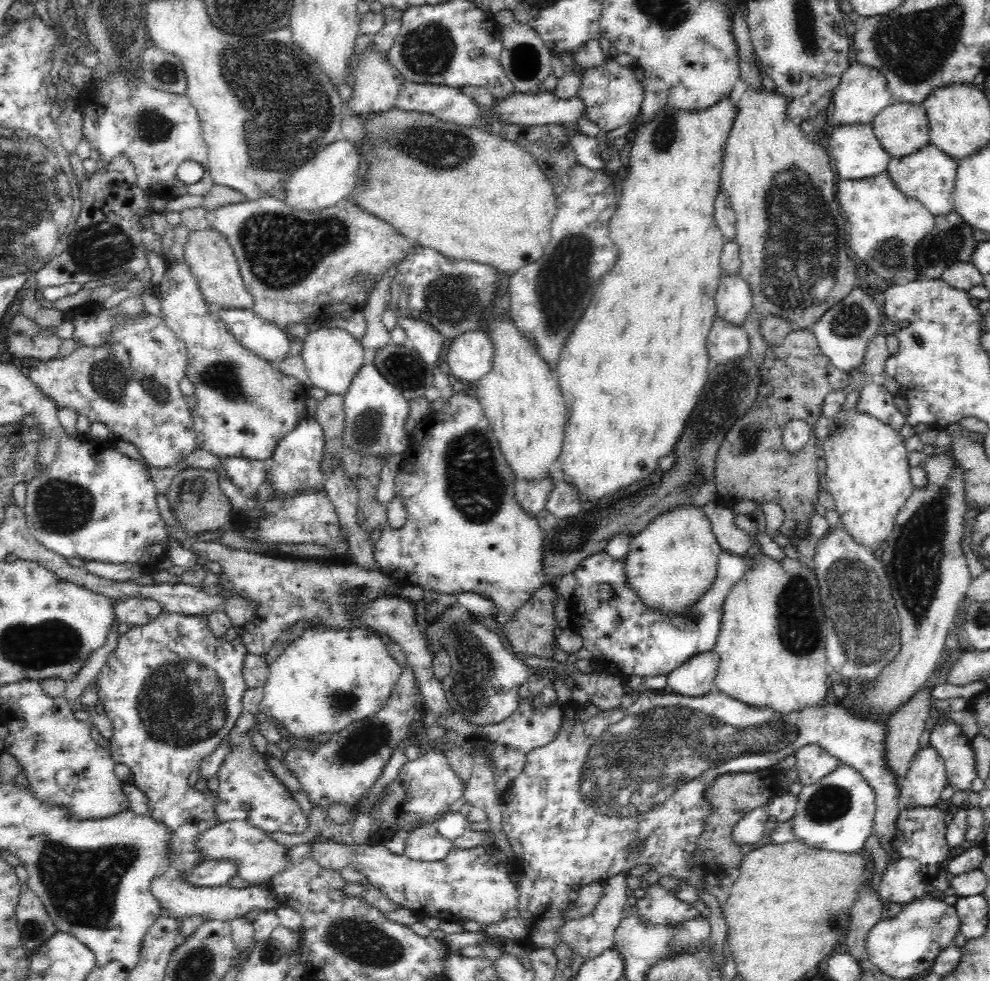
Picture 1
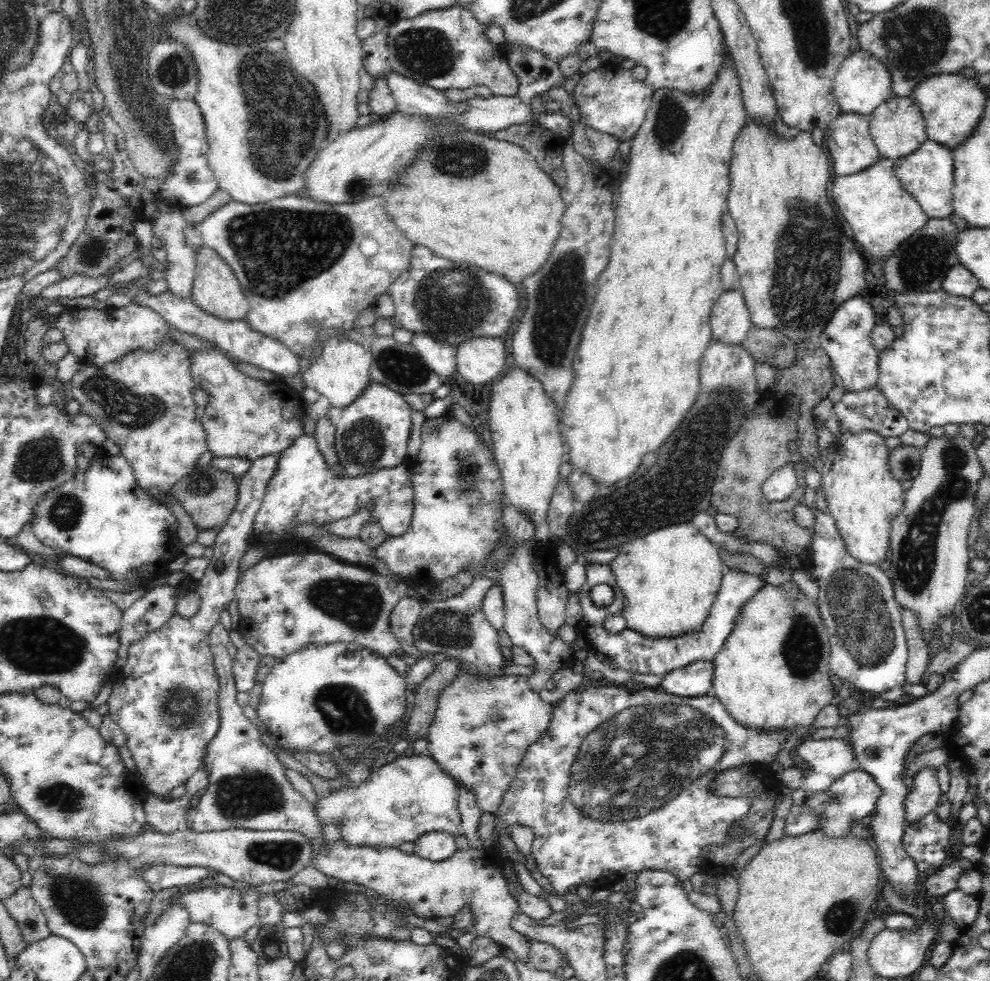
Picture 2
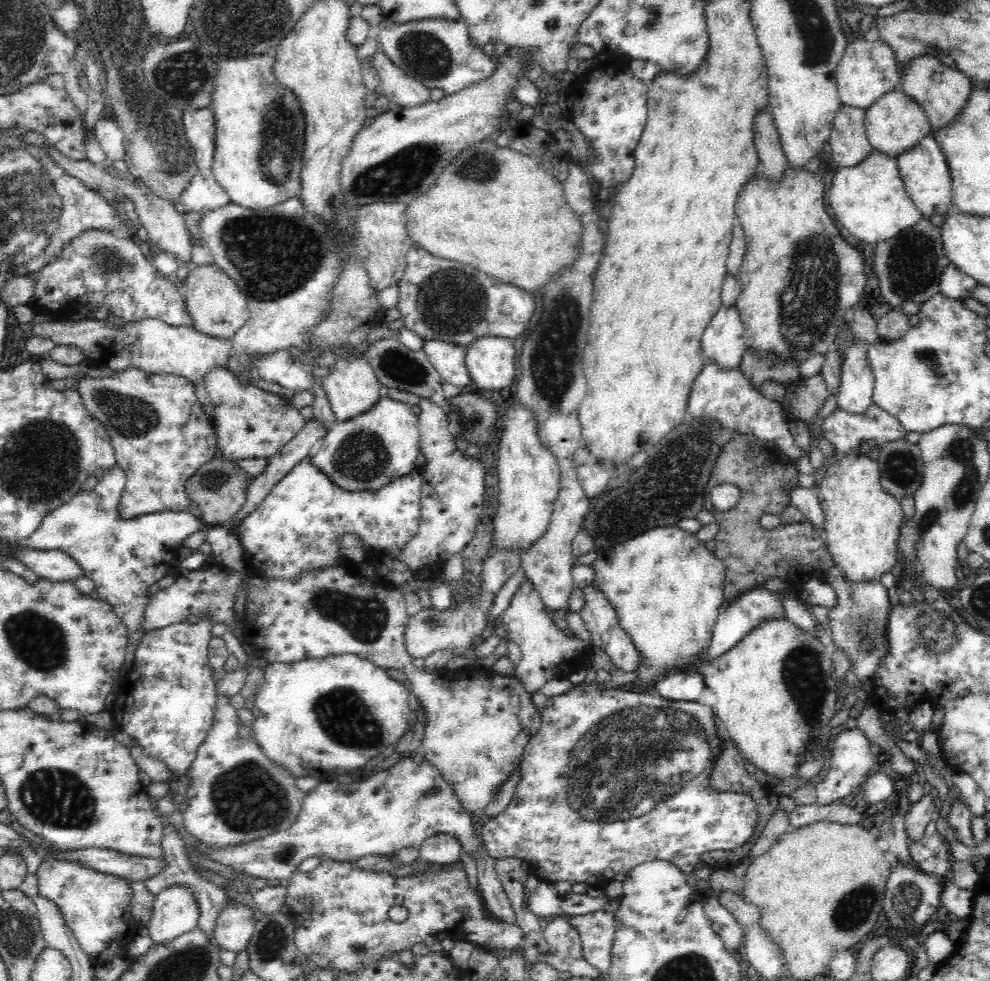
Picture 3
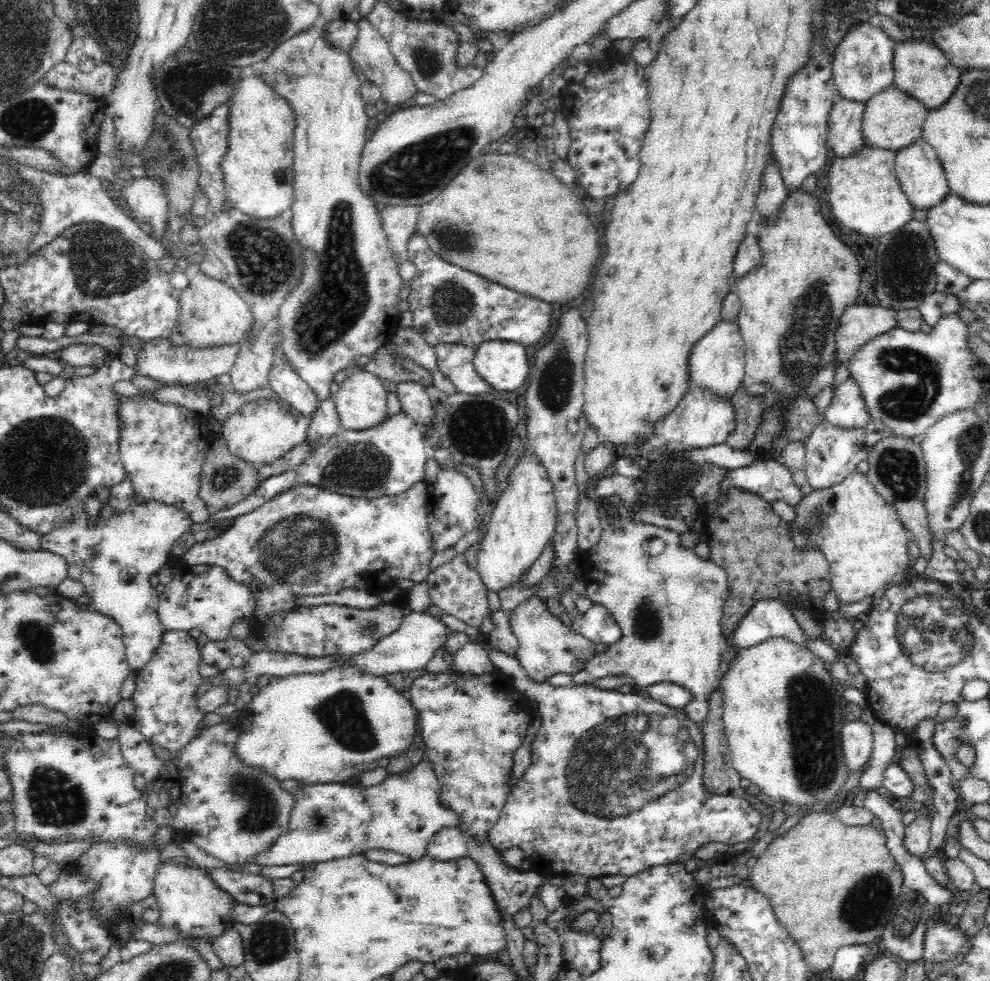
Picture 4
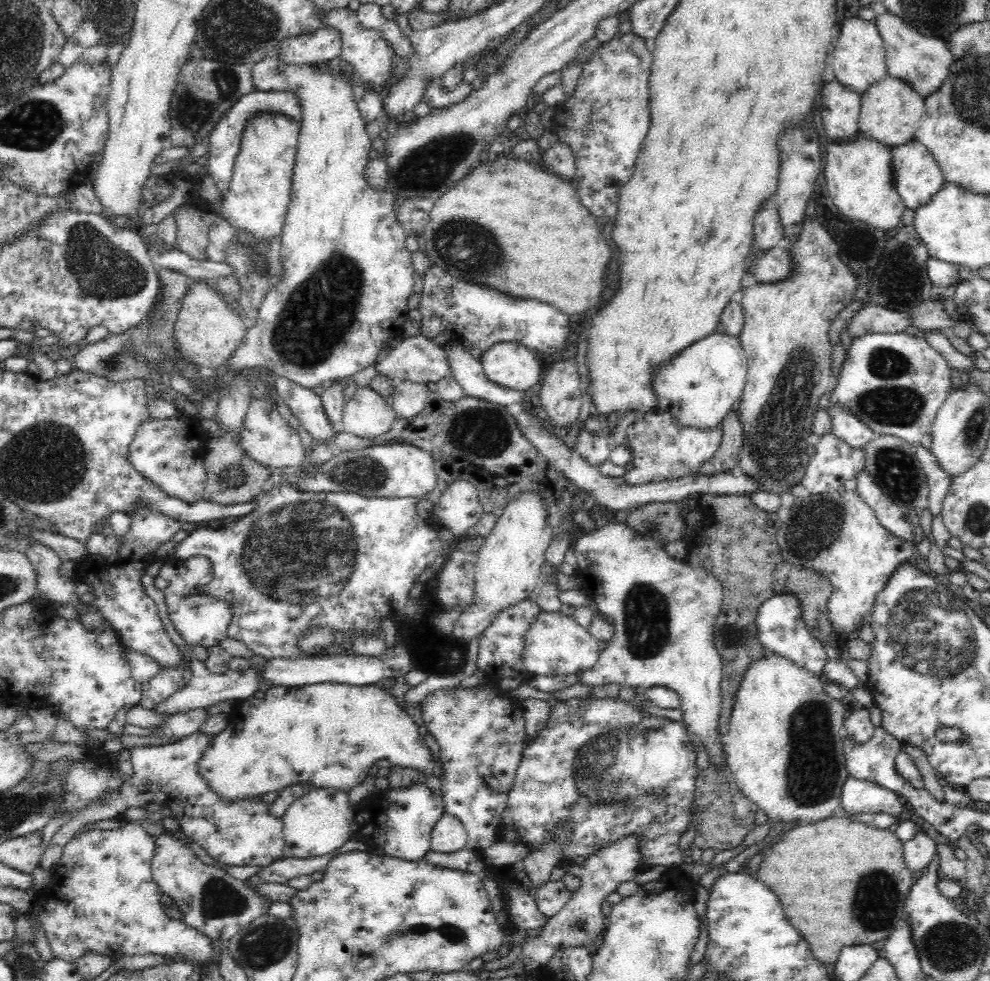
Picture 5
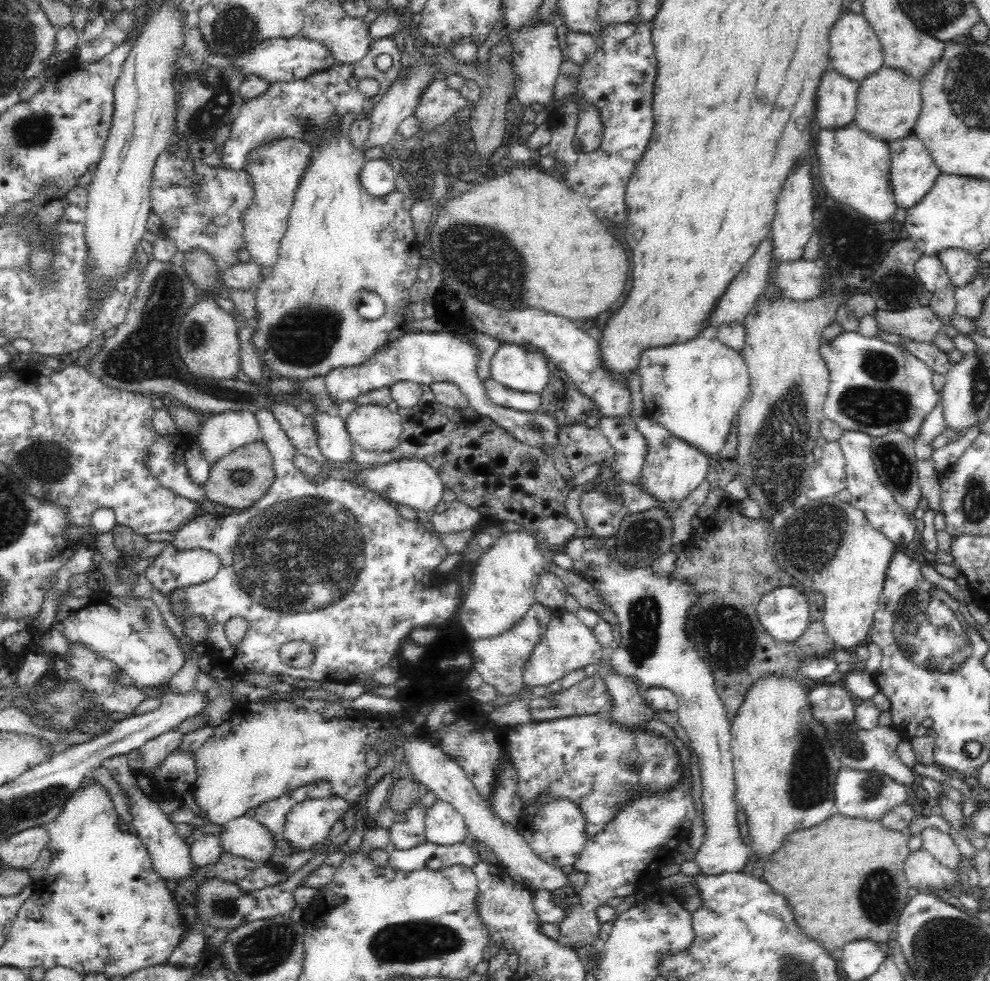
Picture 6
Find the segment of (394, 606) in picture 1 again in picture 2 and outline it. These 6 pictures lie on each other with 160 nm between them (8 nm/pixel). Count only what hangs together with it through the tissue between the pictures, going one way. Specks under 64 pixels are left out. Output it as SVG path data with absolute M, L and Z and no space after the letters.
M415 595L402 597L390 616L390 629L401 640L412 642L412 630L421 616L423 599Z

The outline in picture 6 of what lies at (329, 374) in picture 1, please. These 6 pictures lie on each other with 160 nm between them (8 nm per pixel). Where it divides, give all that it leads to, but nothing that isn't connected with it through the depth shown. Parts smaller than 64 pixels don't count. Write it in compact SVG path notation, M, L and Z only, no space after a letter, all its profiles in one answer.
M357 406L345 422L349 439L364 451L390 453L403 434L401 416L382 406Z

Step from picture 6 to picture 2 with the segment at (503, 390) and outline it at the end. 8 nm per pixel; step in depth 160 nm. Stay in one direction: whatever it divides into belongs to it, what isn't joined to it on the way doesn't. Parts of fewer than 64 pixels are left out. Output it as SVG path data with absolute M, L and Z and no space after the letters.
M413 334L413 336L412 345L418 350L420 357L441 382L446 384L458 371L457 346L426 337L426 334Z

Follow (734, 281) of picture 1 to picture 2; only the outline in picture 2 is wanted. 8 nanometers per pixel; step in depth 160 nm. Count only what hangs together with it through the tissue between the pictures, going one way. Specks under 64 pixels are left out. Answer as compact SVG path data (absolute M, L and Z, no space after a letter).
M725 291L714 303L709 318L711 341L740 346L752 327L741 291Z

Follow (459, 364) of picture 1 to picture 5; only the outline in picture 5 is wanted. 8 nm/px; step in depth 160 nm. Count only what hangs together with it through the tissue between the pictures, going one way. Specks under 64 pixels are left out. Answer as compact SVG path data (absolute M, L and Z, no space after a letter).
M504 342L488 348L482 356L487 378L504 388L528 390L540 382L540 362L536 354L523 344Z

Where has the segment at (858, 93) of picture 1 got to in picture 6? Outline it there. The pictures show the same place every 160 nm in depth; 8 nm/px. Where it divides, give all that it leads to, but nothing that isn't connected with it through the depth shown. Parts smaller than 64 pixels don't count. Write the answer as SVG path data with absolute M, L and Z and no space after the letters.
M845 9L844 13L830 29L828 38L829 62L842 76L860 82L862 78L874 74L883 65L882 47L876 33L872 30L866 17Z

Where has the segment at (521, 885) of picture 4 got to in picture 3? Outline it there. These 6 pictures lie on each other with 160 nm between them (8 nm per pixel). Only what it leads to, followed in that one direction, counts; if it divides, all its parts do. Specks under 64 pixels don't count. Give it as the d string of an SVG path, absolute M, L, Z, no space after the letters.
M422 750L416 751L411 757L400 759L392 767L373 773L366 780L357 783L320 781L306 793L303 800L298 817L287 830L280 830L276 834L270 834L266 838L242 846L211 850L203 844L202 849L214 862L220 862L238 872L244 872L246 876L261 878L271 883L274 878L276 880L290 878L304 860L314 856L320 856L323 861L348 863L368 856L392 856L404 848L414 848L419 851L422 842L439 833L454 836L460 842L462 850L475 862L476 854L484 848L481 833L476 831L472 816L462 807L460 799L456 797L446 779L425 759Z

